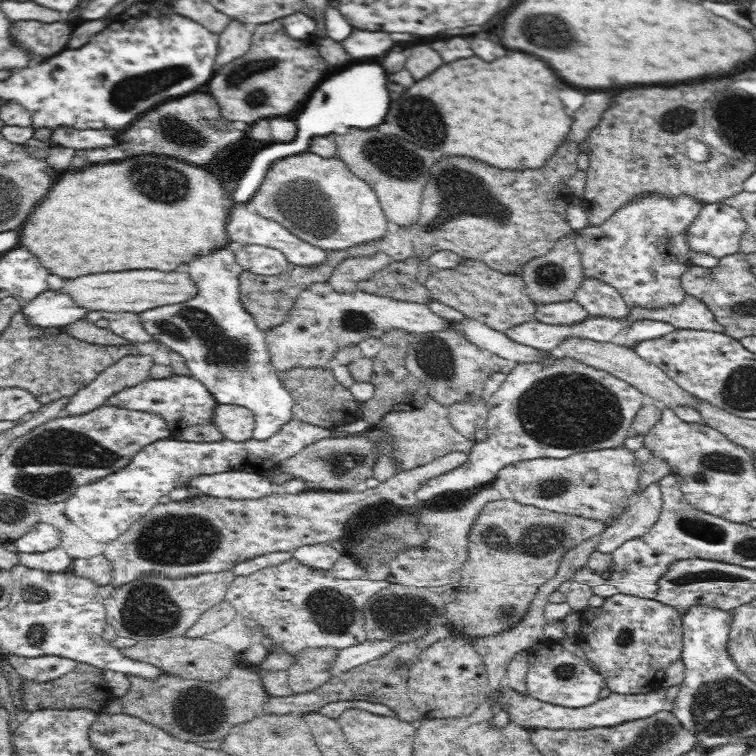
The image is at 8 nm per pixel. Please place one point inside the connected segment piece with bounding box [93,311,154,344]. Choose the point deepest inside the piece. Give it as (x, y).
(127, 325)

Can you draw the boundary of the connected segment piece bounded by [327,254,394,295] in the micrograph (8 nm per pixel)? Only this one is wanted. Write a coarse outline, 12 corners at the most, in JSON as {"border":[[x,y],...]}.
{"border":[[385,254],[346,259],[327,282],[350,295],[394,261]]}

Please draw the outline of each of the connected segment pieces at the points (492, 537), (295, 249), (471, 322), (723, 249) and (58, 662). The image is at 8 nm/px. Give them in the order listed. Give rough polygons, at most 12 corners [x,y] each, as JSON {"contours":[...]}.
{"contours":[[[516,498],[488,502],[479,528],[494,550],[534,556],[534,594],[562,555],[604,523]],[[232,206],[225,229],[232,246],[258,244],[289,263],[319,265],[327,251],[263,218]],[[467,316],[450,322],[476,346],[517,363],[543,361],[550,352],[518,344]],[[706,203],[687,228],[690,250],[739,252],[748,225],[738,209]],[[56,656],[4,658],[24,679],[56,680],[78,666]]]}

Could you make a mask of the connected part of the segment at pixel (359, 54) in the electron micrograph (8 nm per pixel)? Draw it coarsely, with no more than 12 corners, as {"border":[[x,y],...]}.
{"border":[[352,30],[342,42],[352,58],[382,56],[396,42],[386,32]]}

